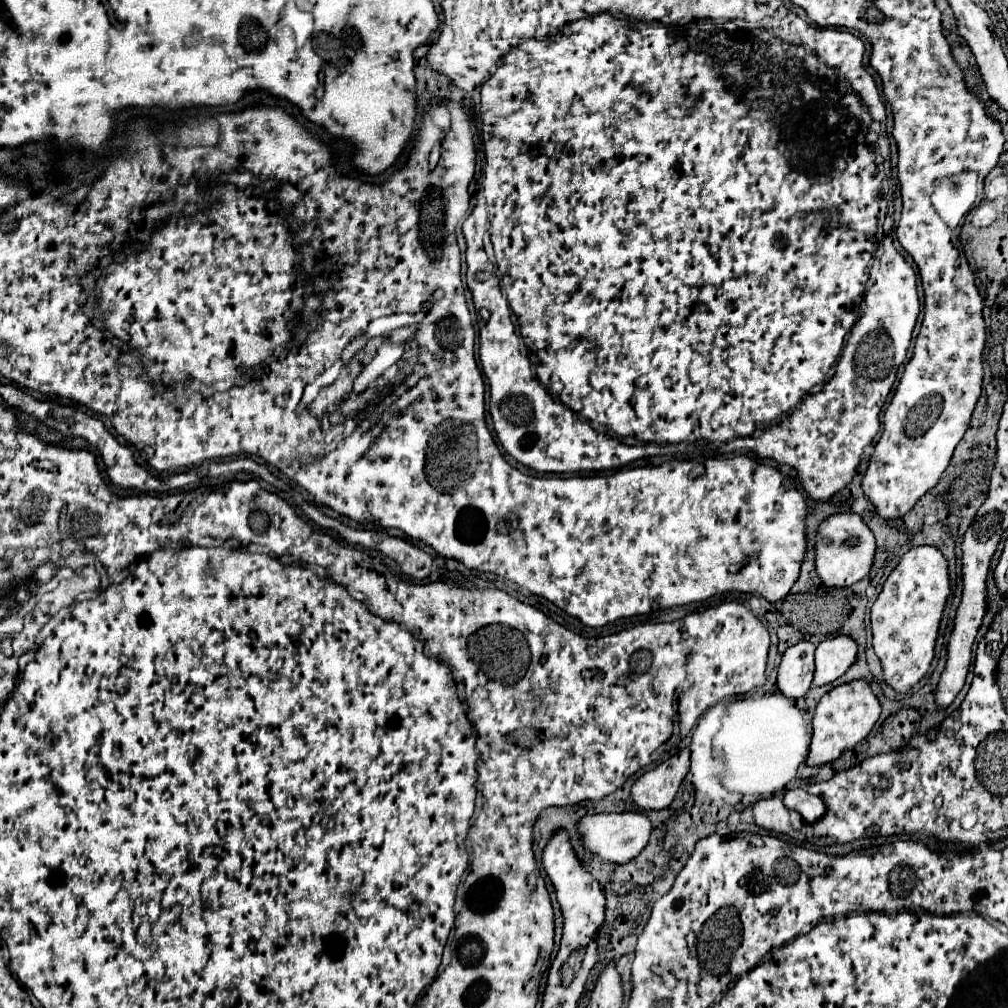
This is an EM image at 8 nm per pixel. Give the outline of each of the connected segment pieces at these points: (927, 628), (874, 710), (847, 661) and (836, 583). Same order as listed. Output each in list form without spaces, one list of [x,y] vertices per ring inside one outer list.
[[[922,545],[902,557],[870,607],[872,647],[882,663],[884,683],[896,693],[908,693],[926,675],[934,657],[934,643],[948,593],[950,579],[946,559],[936,547]]]
[[[852,681],[828,691],[816,705],[812,717],[812,745],[806,759],[808,767],[820,767],[838,759],[844,751],[862,741],[880,717],[880,705],[868,687],[868,681]]]
[[[846,635],[830,637],[818,643],[814,653],[816,669],[814,669],[812,687],[828,685],[836,681],[840,675],[844,675],[846,669],[854,663],[856,651],[858,651],[858,645]]]
[[[838,513],[834,517],[828,517],[818,525],[816,531],[816,577],[828,585],[828,587],[850,587],[856,581],[864,579],[872,567],[876,541],[868,525],[862,521],[862,517],[854,513]]]

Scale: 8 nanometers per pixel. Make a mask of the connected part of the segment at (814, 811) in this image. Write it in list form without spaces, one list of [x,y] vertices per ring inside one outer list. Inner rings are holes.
[[[784,797],[782,801],[784,801],[786,809],[798,811],[804,817],[804,821],[808,821],[808,823],[816,821],[824,813],[824,803],[822,803],[822,799],[816,799],[816,797]]]

